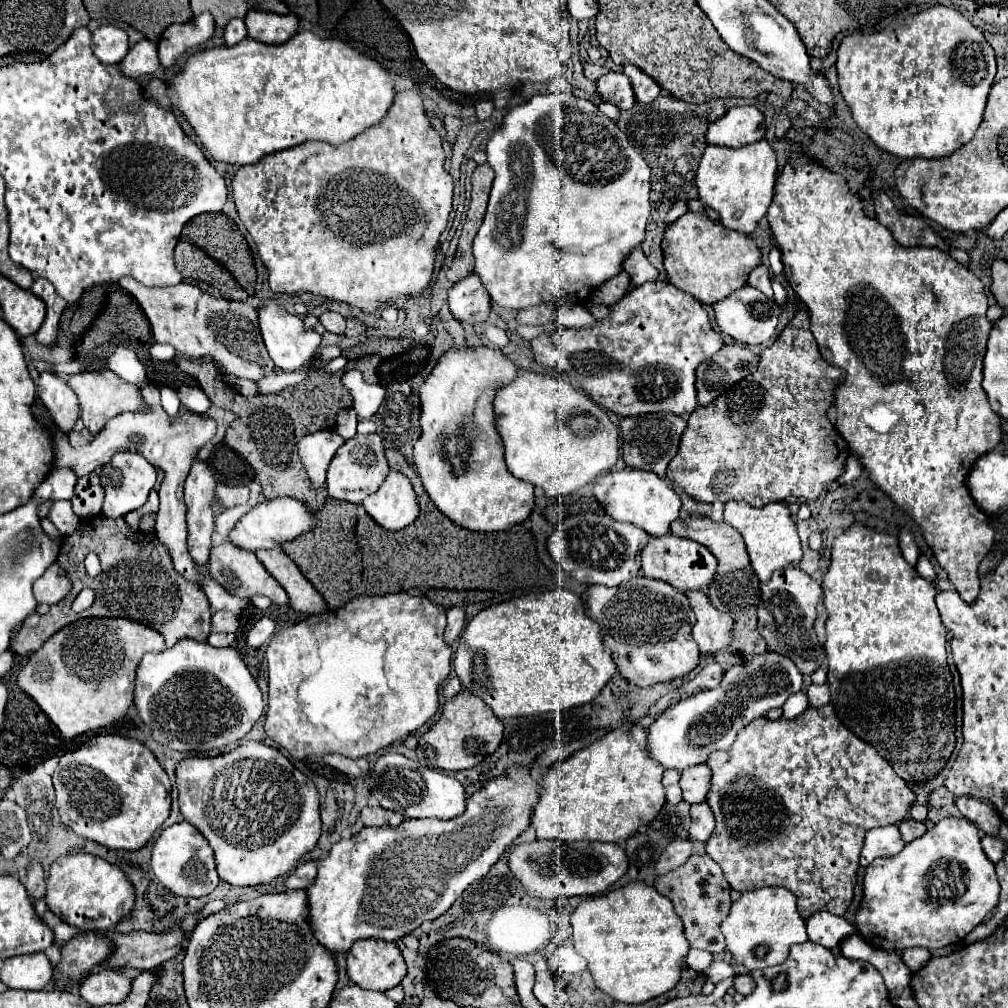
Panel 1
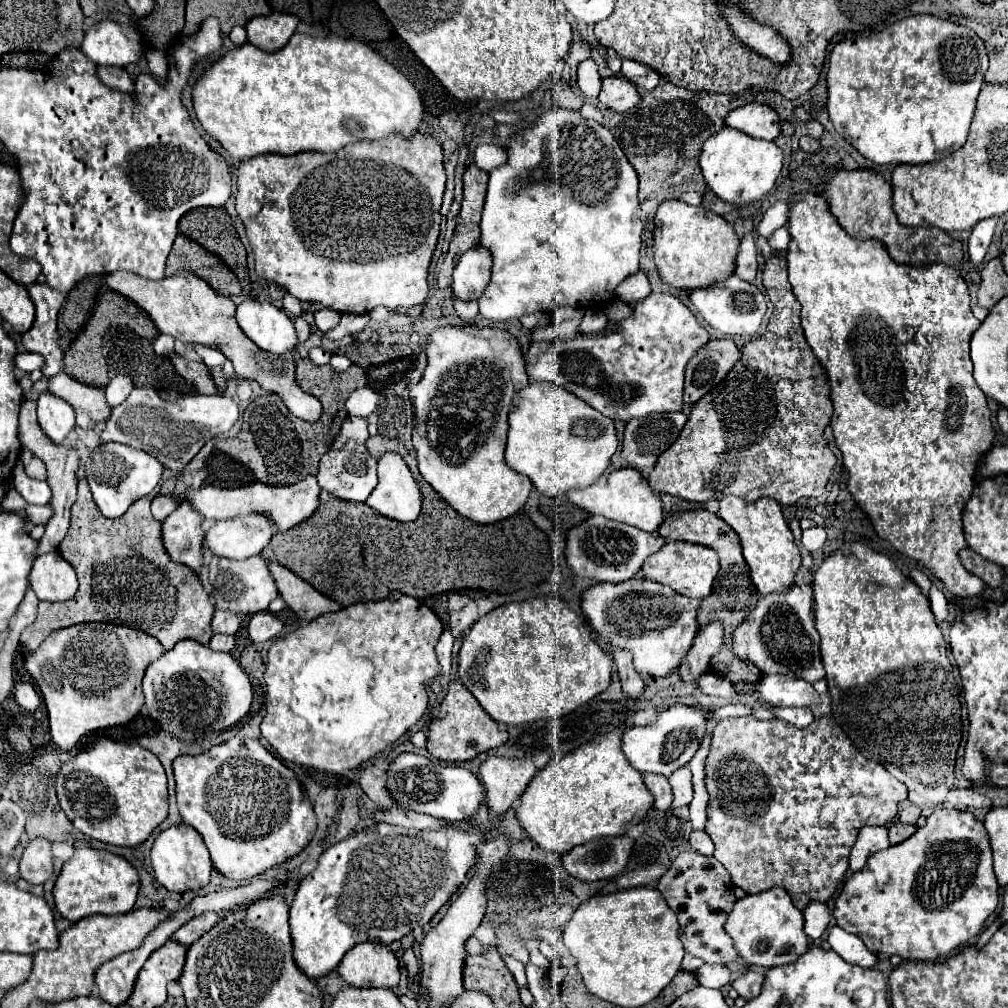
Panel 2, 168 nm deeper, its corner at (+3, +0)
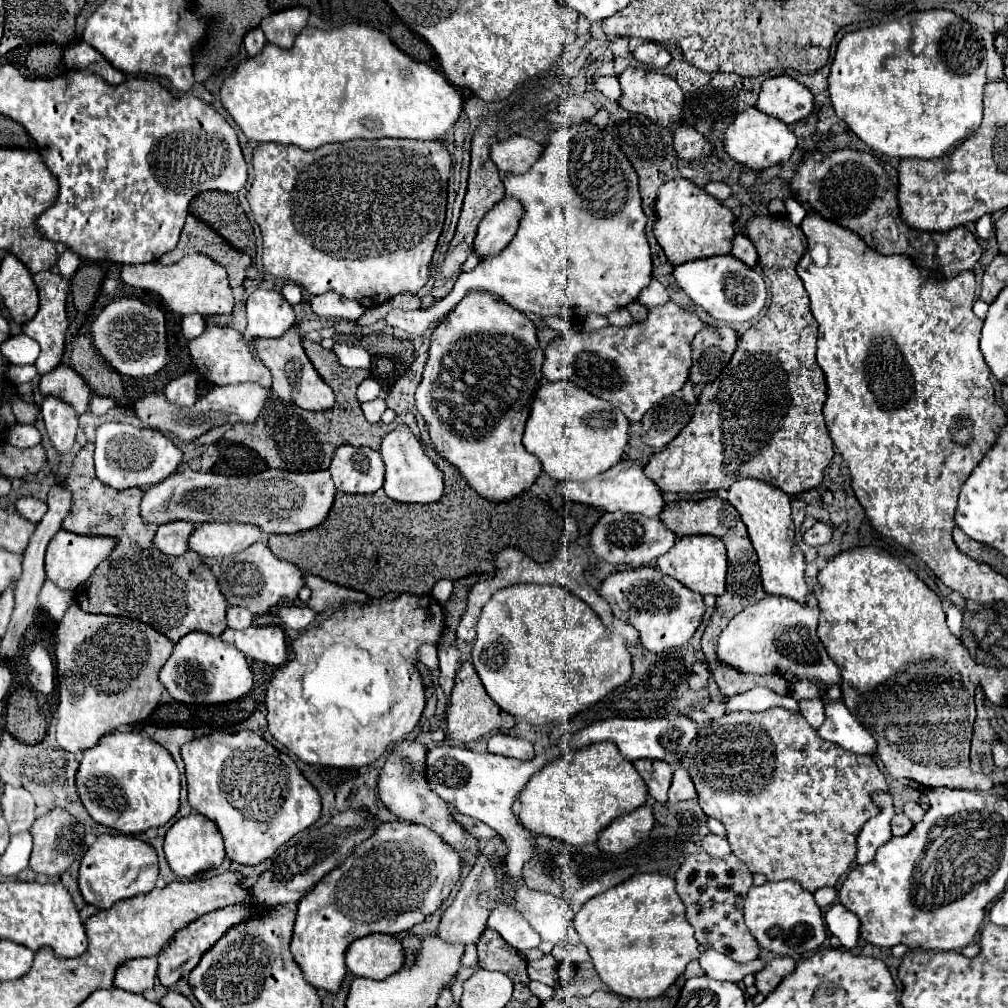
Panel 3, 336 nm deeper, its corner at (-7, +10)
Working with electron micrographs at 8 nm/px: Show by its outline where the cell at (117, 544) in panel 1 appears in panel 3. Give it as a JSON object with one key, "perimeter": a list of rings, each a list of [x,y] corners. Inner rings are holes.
{"perimeter":[[[87,442],[77,452],[73,466],[69,468],[63,486],[71,492],[73,502],[61,528],[77,534],[111,534],[119,538],[119,544],[113,554],[93,572],[89,584],[83,590],[79,588],[79,606],[93,614],[113,614],[141,620],[165,634],[171,642],[179,642],[193,630],[219,636],[227,628],[227,600],[221,594],[213,572],[203,564],[201,556],[193,552],[181,556],[189,572],[173,572],[173,558],[163,556],[151,542],[157,526],[145,526],[145,522],[141,522],[139,502],[143,492],[139,488],[115,490],[103,484],[95,474],[93,450],[95,444]]]}

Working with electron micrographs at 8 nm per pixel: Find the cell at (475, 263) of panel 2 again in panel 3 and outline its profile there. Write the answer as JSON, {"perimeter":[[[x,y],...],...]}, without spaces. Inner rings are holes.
{"perimeter":[[[505,196],[497,202],[481,220],[477,238],[475,238],[475,252],[481,258],[499,254],[515,236],[519,220],[523,218],[523,206],[517,198]]]}

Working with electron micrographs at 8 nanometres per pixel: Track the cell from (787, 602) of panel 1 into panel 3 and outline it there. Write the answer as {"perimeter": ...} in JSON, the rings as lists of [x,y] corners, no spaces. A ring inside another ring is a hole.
{"perimeter":[[[765,596],[761,602],[743,608],[721,632],[715,658],[741,674],[763,676],[771,672],[785,674],[791,670],[799,678],[791,688],[795,700],[819,698],[821,686],[827,690],[833,684],[841,684],[841,672],[817,636],[817,608],[797,606],[797,602],[789,598]]]}

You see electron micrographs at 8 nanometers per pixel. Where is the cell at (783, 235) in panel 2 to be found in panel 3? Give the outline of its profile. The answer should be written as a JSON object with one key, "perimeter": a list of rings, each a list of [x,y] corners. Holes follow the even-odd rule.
{"perimeter":[[[785,198],[785,210],[787,210],[787,218],[789,218],[793,224],[801,226],[801,222],[803,222],[803,218],[805,218],[805,214],[807,214],[805,206],[799,204],[795,198]]]}

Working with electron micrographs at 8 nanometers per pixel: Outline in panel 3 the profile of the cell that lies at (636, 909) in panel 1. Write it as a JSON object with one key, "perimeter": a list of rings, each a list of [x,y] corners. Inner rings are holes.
{"perimeter":[[[657,872],[633,874],[629,880],[613,886],[605,894],[591,898],[575,914],[575,930],[581,936],[581,942],[587,946],[599,978],[615,994],[625,998],[649,1000],[661,996],[679,978],[679,974],[683,974],[685,966],[701,956],[699,942],[693,936],[693,926],[685,920],[685,906],[675,892],[675,880]]]}

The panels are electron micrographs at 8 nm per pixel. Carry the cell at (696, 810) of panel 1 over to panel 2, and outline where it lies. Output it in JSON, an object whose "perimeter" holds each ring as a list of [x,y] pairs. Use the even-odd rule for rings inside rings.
{"perimeter":[[[693,830],[689,836],[689,842],[697,852],[701,852],[705,856],[713,856],[713,842],[705,830]]]}

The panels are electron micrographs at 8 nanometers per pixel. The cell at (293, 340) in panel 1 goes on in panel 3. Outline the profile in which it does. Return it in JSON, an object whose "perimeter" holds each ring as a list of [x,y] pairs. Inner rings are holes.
{"perimeter":[[[257,288],[249,294],[247,302],[247,332],[245,338],[279,338],[295,324],[291,304],[275,290]]]}

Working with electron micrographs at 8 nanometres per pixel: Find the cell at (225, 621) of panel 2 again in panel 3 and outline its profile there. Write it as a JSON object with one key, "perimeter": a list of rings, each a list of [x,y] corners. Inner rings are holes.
{"perimeter":[[[229,606],[227,608],[227,626],[233,630],[245,630],[253,624],[253,614],[247,608]]]}

